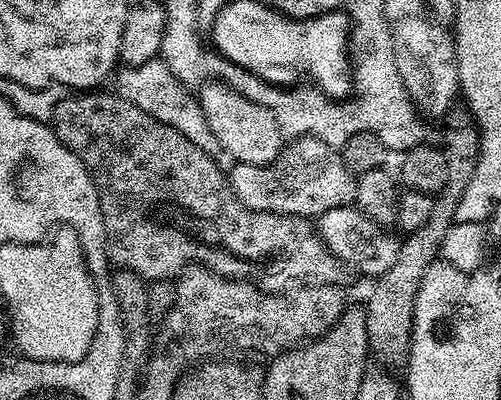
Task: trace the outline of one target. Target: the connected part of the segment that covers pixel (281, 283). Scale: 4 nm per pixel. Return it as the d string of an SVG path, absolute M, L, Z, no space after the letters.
M75 91L65 96L57 103L56 110L53 111L51 121L55 133L63 142L65 147L72 149L81 159L81 163L91 173L91 178L95 181L95 190L99 196L99 206L103 216L103 226L107 232L107 255L112 266L120 269L133 271L137 276L143 278L148 283L154 281L167 281L178 278L179 274L192 263L202 263L206 268L212 269L214 273L221 273L225 277L236 279L250 279L258 284L264 291L283 291L296 283L303 283L310 279L315 283L325 285L347 285L353 276L350 266L346 266L340 257L333 255L331 249L319 236L319 230L308 218L298 217L293 214L267 213L261 210L251 210L239 201L234 193L228 174L219 170L218 160L214 156L207 154L197 147L196 143L190 142L179 130L159 122L153 115L146 114L145 111L135 106L132 102L118 96L114 91L99 93L103 91Z

